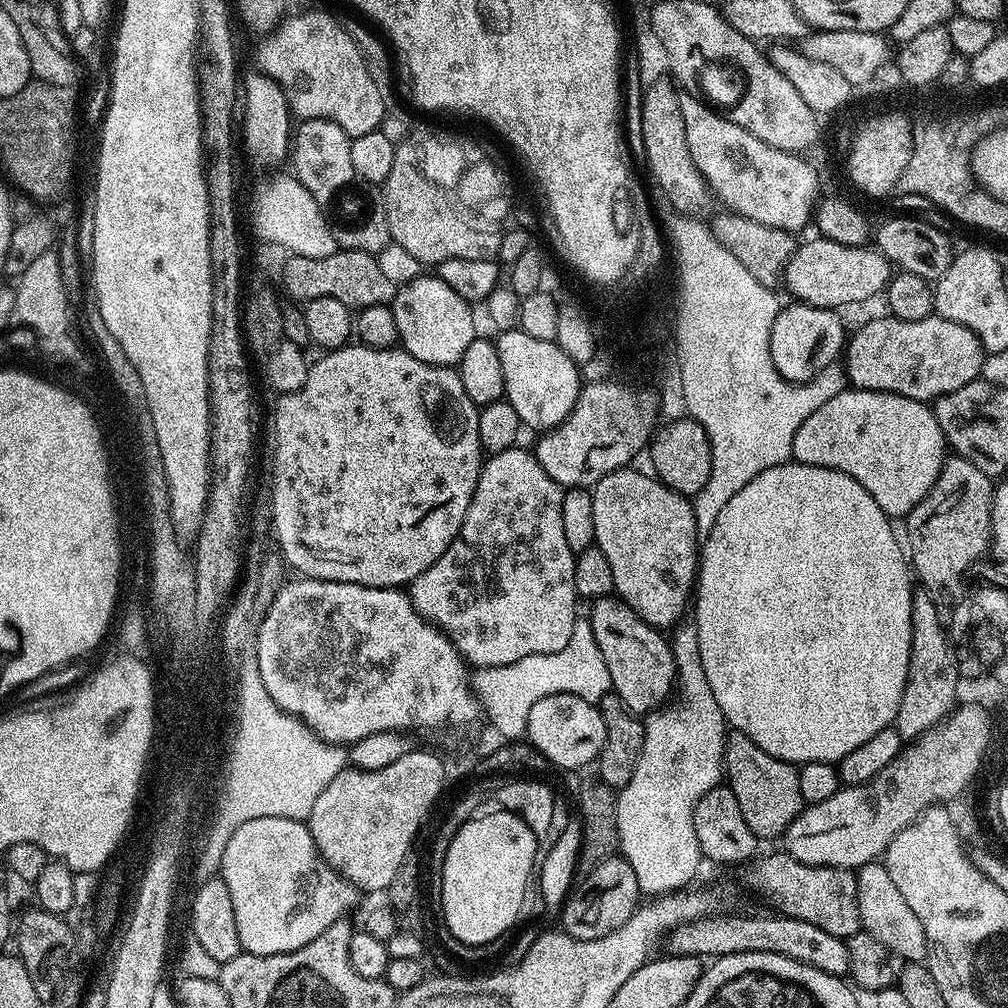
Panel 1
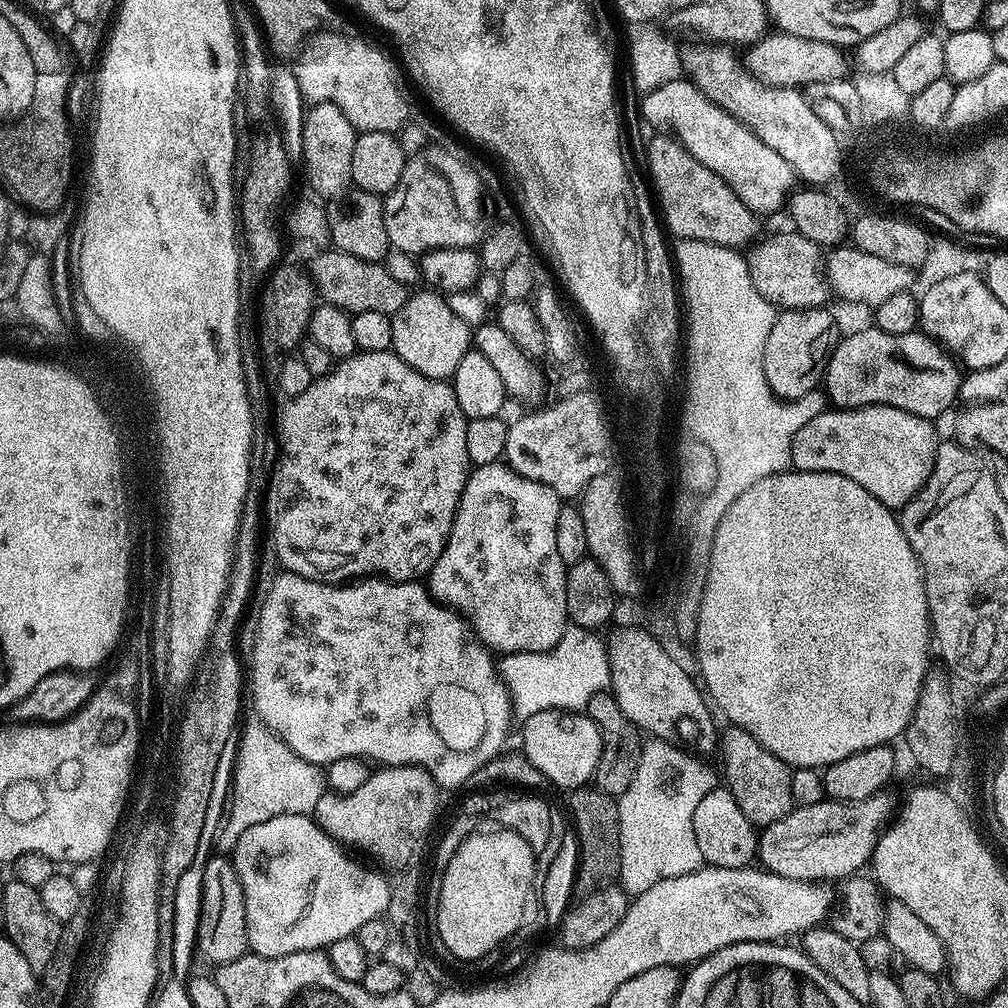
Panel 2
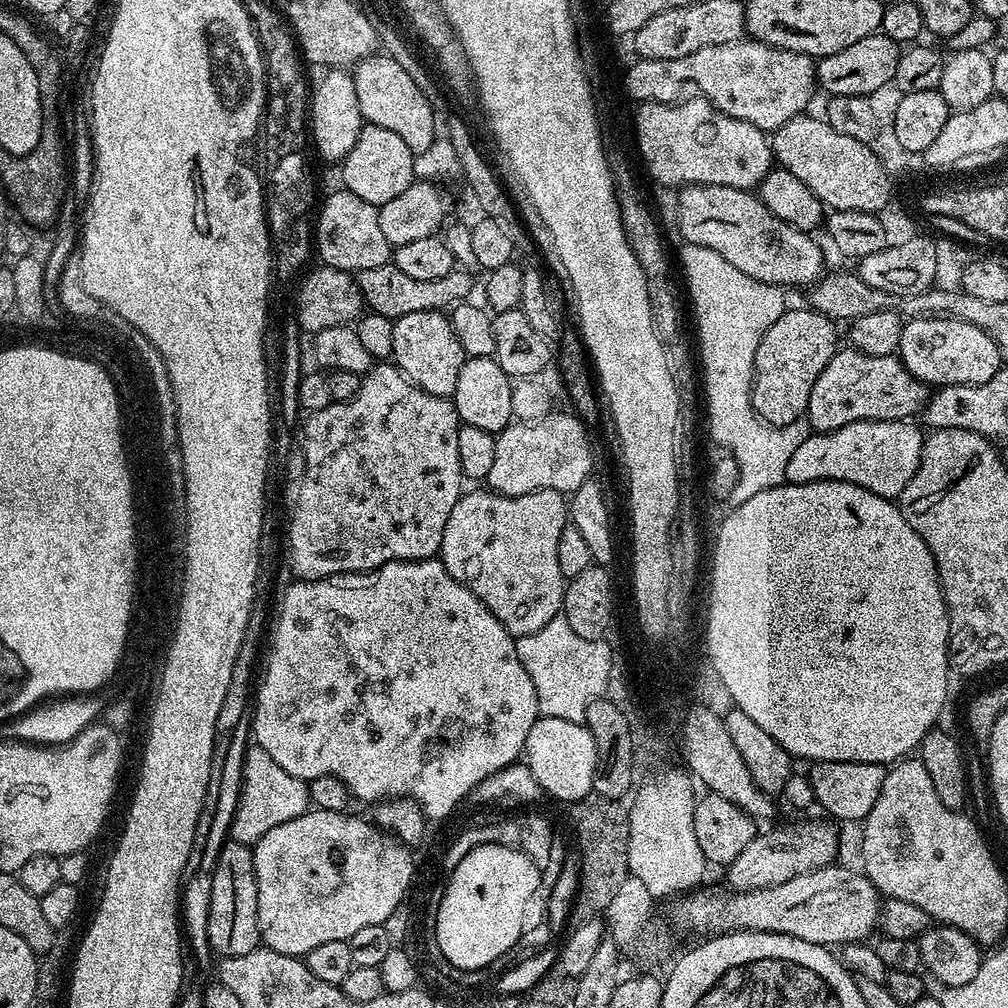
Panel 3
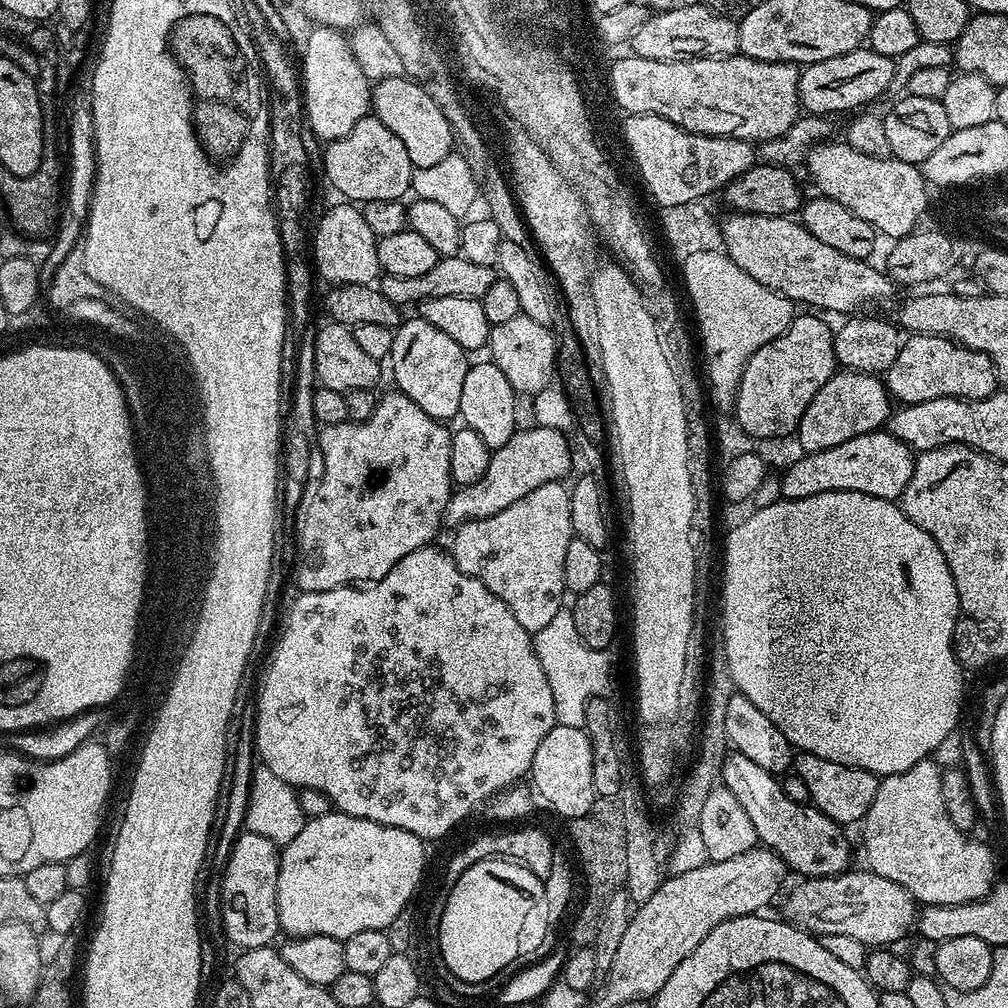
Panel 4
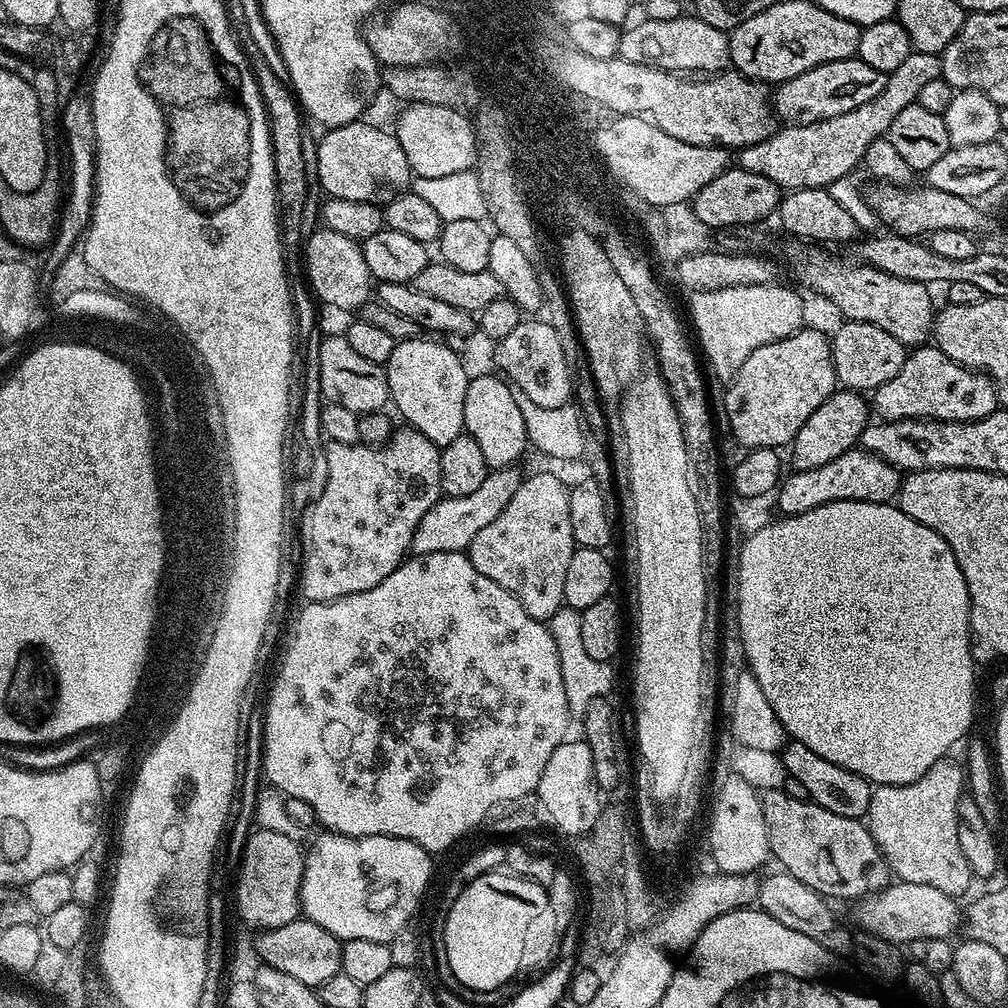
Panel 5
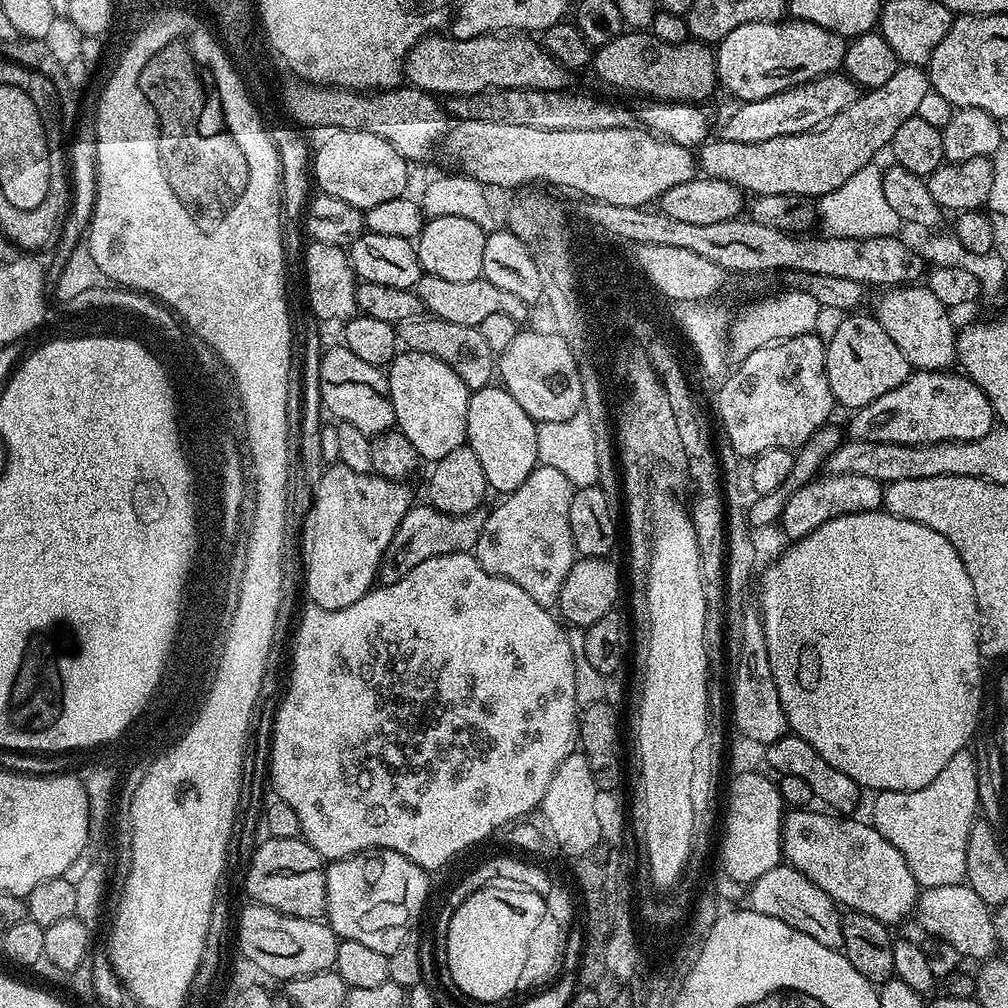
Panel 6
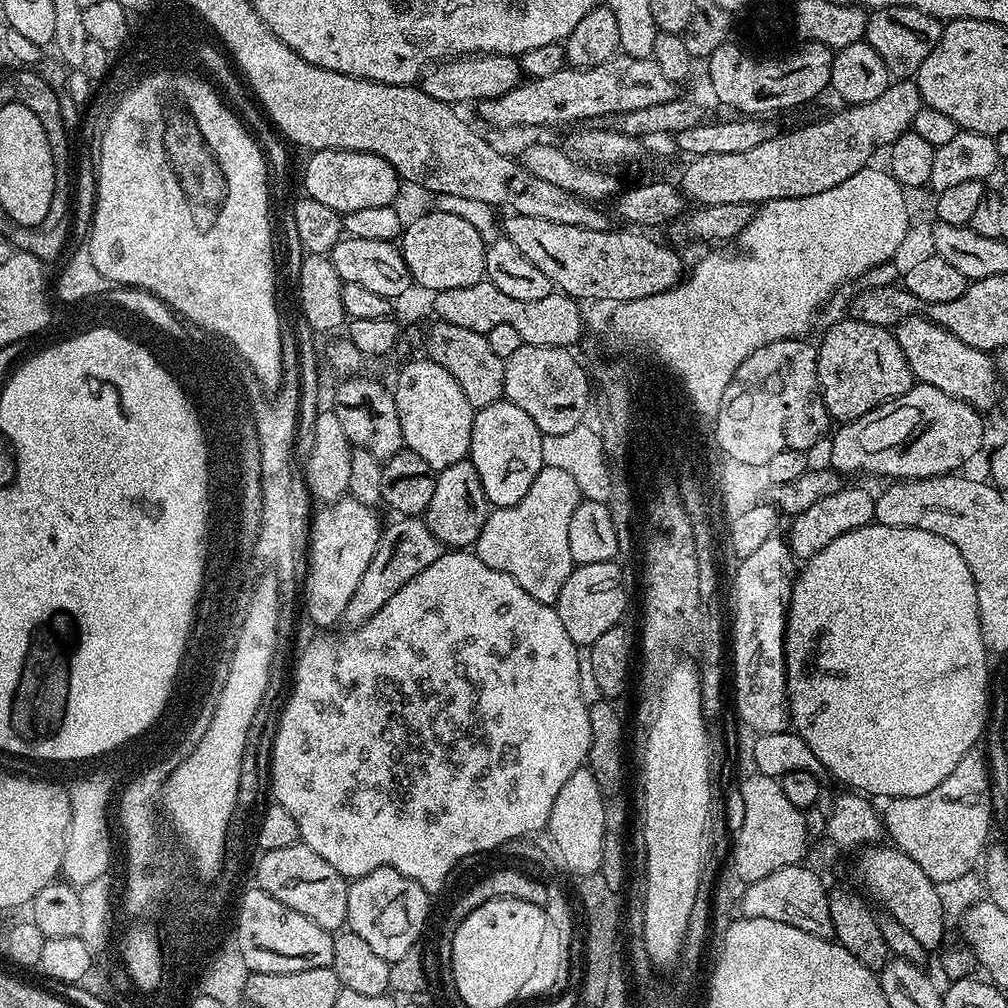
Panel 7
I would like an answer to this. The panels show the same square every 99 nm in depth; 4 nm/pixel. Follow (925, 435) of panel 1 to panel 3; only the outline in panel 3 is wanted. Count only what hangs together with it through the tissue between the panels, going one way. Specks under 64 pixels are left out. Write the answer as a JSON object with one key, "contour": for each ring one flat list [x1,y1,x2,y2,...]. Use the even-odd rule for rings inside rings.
{"contour":[[864,420,852,422,833,432,810,434,798,450,794,450,784,479,790,484,841,480,895,501,902,490,906,490,920,465,925,433,920,432,921,425,917,424,907,420]]}

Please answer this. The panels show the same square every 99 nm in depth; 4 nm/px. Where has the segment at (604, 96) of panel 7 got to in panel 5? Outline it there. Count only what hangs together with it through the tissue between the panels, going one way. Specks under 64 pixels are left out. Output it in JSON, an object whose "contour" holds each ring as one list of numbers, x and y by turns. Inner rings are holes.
{"contour":[[694,14,658,22,647,18,620,34,619,59,635,64,648,64,677,74,719,74,729,67,728,32,702,22]]}

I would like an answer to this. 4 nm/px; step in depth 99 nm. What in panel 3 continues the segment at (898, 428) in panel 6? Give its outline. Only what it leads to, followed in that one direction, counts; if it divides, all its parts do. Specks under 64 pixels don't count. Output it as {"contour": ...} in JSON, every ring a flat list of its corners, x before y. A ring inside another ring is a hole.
{"contour":[[950,316,909,319,902,330,898,357,914,378,931,386,990,382,990,378,1002,370,1000,351,994,338,970,322]]}

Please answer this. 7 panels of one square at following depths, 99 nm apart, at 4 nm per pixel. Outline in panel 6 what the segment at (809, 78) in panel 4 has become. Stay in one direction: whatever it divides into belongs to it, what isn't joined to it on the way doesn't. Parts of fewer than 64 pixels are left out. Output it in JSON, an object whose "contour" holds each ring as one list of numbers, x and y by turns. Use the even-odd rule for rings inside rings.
{"contour":[[843,71,832,72,828,76,820,76,817,80,811,80,805,84,799,84,793,88,782,90,778,94,770,94,770,98,758,98,757,100,745,100,720,124,719,139,730,142,766,142,769,138,778,138,786,134,798,134,826,122,828,117,846,110,846,106,853,104,862,94,862,88,856,84]]}

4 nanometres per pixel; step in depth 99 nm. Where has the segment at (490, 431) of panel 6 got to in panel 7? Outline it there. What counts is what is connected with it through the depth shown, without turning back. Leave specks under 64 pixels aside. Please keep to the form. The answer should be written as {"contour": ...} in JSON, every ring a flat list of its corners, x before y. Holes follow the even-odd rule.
{"contour":[[506,398,485,408,475,409,468,456,474,470,478,470,478,478,482,478,482,490,486,490,486,498,492,508,505,508,506,506,514,506,514,502,522,502,526,490,530,490,534,478,538,478,538,474,545,467,542,458,544,436,544,433,538,430,538,426,534,426,534,418,530,418,530,414,526,414,526,410,514,406]]}

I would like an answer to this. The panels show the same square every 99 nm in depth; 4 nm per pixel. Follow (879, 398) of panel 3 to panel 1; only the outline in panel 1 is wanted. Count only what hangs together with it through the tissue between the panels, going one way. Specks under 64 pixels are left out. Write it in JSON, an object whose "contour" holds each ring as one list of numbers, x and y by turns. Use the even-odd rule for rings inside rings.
{"contour":[[935,314,918,322,881,316,855,333,844,352,847,381,856,388,897,393,924,403,977,379,986,359,983,344,968,327]]}

